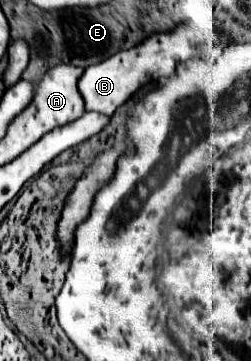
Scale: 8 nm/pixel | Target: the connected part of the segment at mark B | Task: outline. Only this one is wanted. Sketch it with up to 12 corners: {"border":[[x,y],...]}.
{"border":[[178,25],[86,67],[86,111],[106,117],[144,83],[172,77],[206,45],[214,61],[226,39]]}

